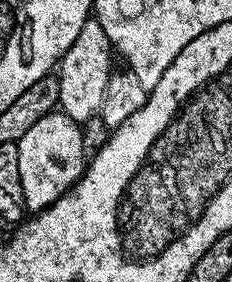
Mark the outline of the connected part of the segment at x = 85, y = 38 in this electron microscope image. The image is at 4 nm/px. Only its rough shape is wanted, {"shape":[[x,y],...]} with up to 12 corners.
{"shape":[[90,18],[58,65],[58,106],[76,123],[101,111],[114,71]]}

